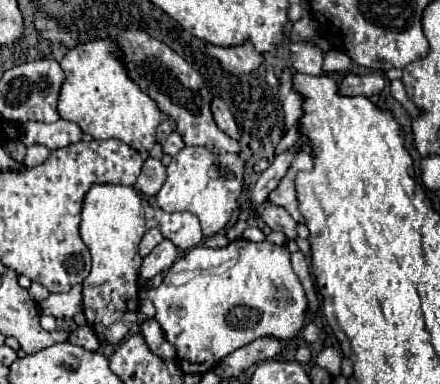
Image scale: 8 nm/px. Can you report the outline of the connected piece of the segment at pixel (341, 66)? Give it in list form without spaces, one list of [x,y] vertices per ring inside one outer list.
[[[332,49],[326,53],[324,57],[324,71],[332,73],[332,71],[338,71],[338,73],[344,73],[350,69],[350,57],[338,49]]]

